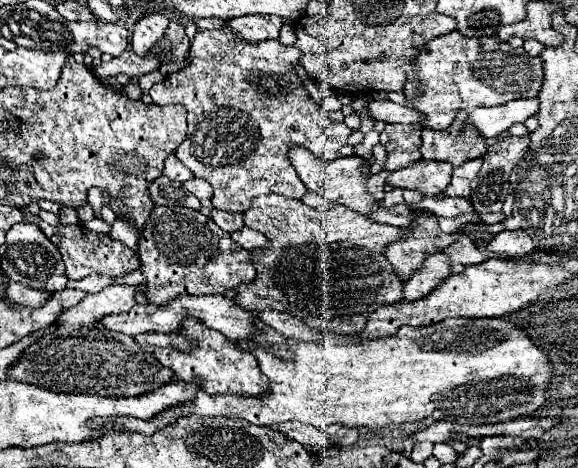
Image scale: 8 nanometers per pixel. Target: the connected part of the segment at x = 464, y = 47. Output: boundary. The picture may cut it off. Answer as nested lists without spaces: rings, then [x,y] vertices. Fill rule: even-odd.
[[[458,31],[432,39],[414,65],[406,65],[406,99],[426,119],[424,127],[444,131],[458,111],[472,113],[476,107],[494,107],[510,99],[538,97],[544,81],[544,67],[538,57],[530,57],[524,47],[512,47],[498,37],[464,37]],[[424,87],[420,95],[418,89]]]

